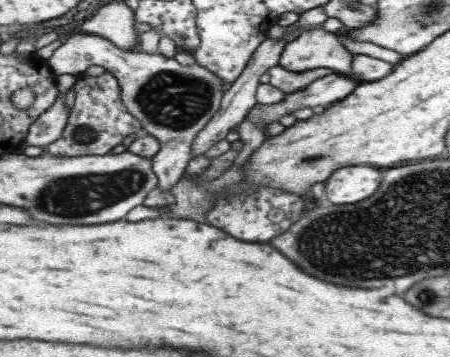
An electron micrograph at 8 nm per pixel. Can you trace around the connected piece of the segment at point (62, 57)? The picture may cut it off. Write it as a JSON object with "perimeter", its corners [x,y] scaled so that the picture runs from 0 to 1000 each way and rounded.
{"perimeter":[[[182,90],[151,98],[151,109],[118,146],[104,174],[127,216],[140,207],[173,213],[187,204],[198,185],[229,185],[236,199],[258,216],[267,235],[267,277],[280,297],[280,308],[311,339],[313,359],[320,359],[333,381],[342,381],[356,398],[356,420],[338,440],[338,476],[349,493],[351,521],[360,527],[353,538],[380,538],[378,521],[387,521],[400,504],[400,493],[409,490],[418,454],[427,448],[427,398],[431,398],[436,375],[484,314],[496,266],[511,246],[511,232],[498,232],[493,218],[440,179],[438,171],[409,185],[396,176],[387,160],[373,162],[356,146],[333,151],[313,140],[271,140],[244,109]]]}

